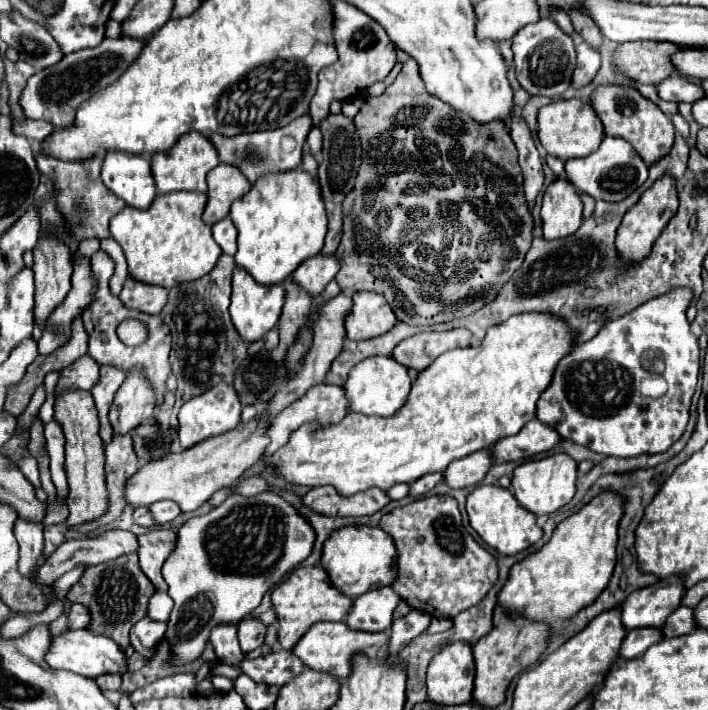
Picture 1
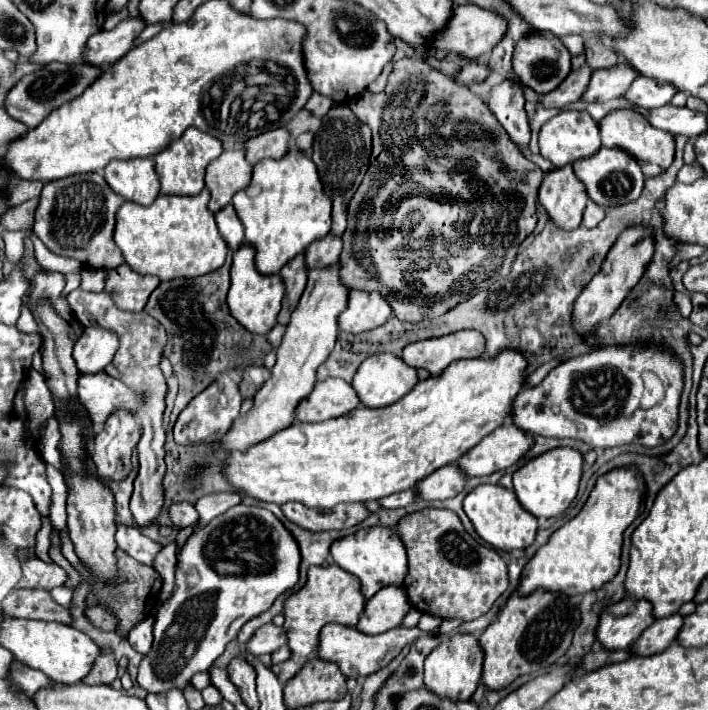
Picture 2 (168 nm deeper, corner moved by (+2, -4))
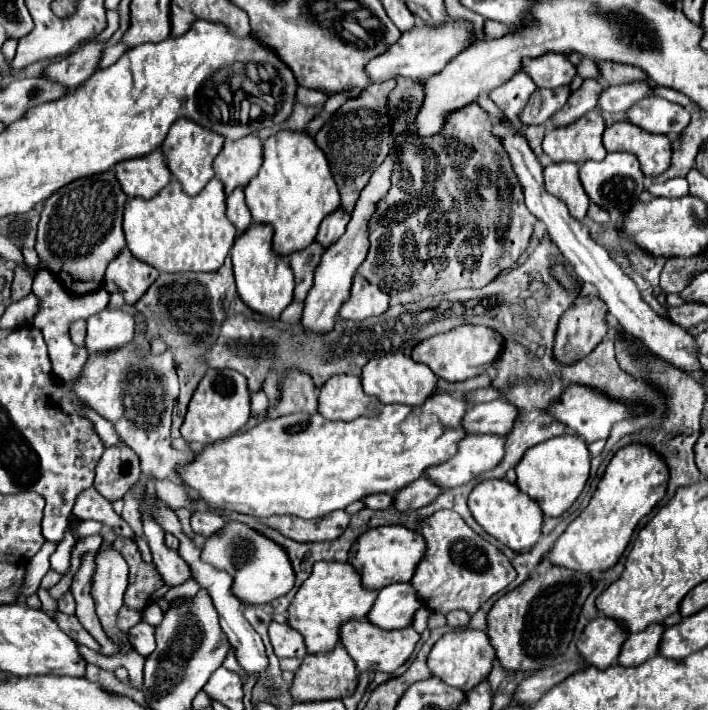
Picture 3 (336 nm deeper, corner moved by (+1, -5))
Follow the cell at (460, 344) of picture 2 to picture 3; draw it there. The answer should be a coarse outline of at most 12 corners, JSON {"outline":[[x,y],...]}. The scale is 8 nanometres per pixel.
{"outline":[[465,324],[423,340],[411,358],[439,378],[479,376],[503,336]]}

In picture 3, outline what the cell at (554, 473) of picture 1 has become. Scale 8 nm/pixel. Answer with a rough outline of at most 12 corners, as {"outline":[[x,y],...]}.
{"outline":[[581,436],[525,452],[517,486],[545,516],[573,506],[589,478]]}

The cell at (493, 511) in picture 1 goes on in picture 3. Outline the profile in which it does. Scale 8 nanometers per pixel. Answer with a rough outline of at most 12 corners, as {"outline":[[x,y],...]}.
{"outline":[[483,480],[469,510],[515,552],[535,546],[543,512],[517,484]]}

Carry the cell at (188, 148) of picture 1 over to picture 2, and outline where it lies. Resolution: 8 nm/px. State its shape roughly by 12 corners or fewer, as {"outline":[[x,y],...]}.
{"outline":[[186,131],[154,155],[160,193],[196,195],[220,139]]}

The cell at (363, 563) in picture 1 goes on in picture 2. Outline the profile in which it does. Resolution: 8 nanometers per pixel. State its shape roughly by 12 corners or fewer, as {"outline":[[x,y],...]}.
{"outline":[[388,527],[360,529],[330,547],[366,599],[402,585],[406,551]]}

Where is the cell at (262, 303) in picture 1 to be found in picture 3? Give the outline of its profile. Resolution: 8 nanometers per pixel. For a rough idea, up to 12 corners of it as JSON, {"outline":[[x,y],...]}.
{"outline":[[253,222],[231,248],[237,292],[279,318],[293,300],[273,226]]}

